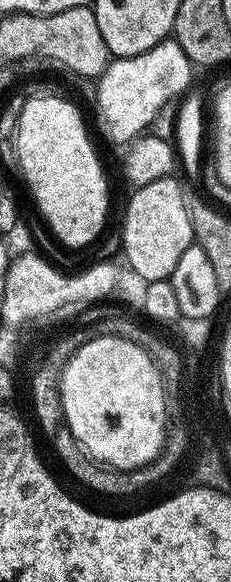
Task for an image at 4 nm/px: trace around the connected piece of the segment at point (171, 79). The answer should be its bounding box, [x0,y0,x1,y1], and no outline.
[97,38,196,145]

